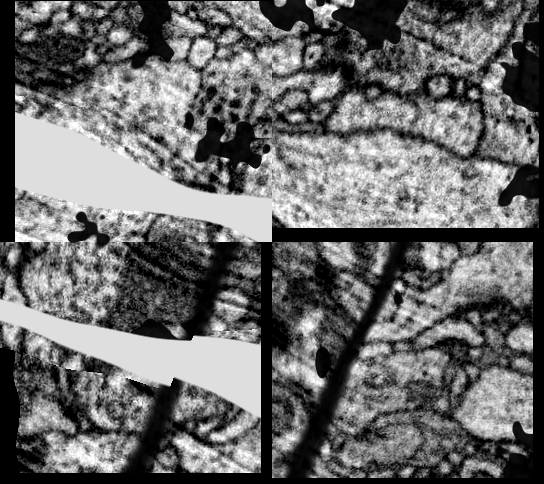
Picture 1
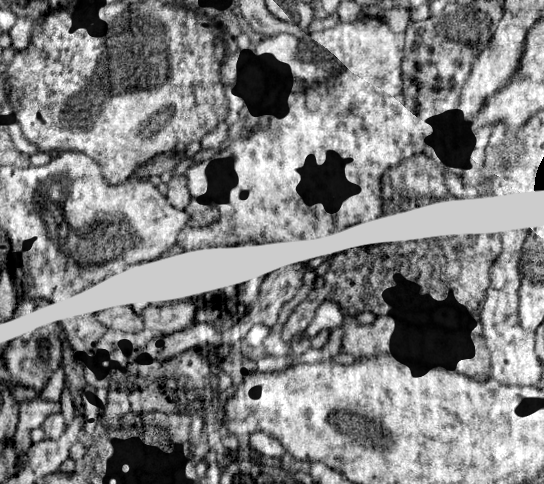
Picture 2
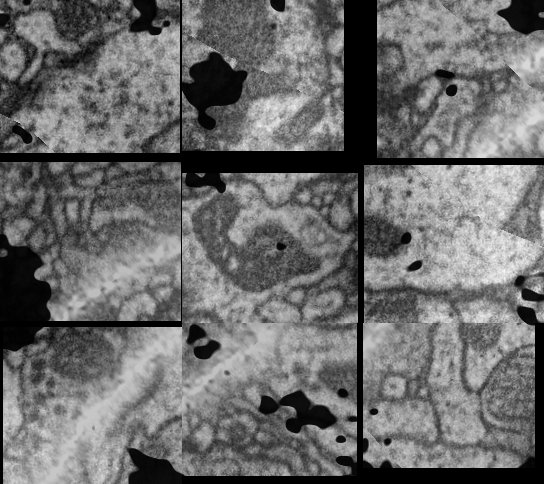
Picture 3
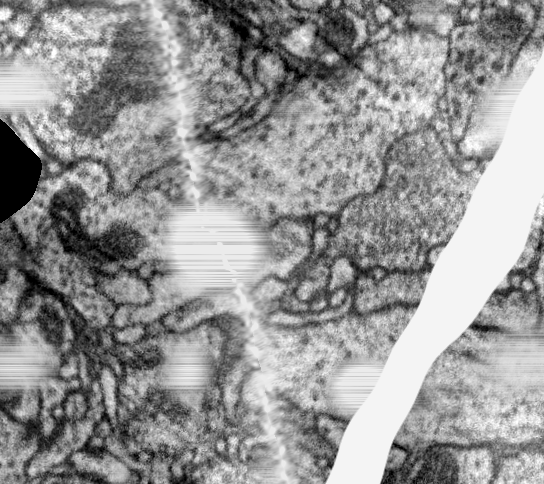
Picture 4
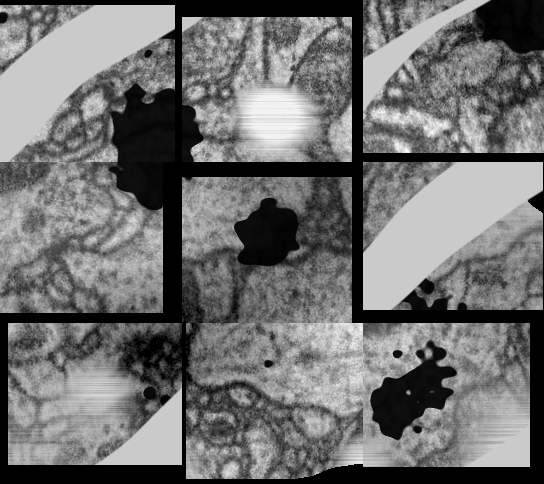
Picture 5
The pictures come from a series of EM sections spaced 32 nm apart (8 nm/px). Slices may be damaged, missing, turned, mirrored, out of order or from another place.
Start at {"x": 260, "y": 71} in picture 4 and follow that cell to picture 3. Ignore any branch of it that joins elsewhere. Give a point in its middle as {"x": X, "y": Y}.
{"x": 11, "y": 61}

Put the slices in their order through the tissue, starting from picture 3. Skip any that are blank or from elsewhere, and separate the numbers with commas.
3, 2, 4, 5, 1

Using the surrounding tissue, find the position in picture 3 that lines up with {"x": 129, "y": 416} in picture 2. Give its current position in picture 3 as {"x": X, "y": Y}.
{"x": 112, "y": 232}

